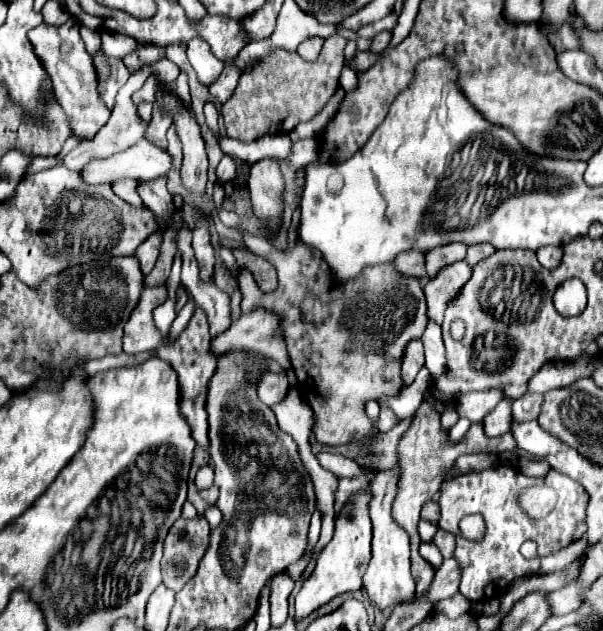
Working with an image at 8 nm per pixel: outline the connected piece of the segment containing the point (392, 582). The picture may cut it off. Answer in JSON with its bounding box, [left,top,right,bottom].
[362,466,414,608]

